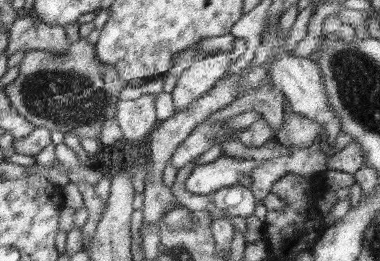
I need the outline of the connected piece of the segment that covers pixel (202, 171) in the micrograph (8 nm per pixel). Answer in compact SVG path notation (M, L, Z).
M222 154L215 162L195 166L191 176L185 180L185 190L193 194L213 194L224 187L239 185L241 176L253 176L253 170L261 162L239 160Z

